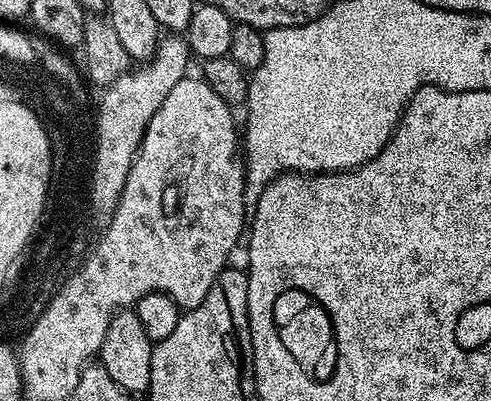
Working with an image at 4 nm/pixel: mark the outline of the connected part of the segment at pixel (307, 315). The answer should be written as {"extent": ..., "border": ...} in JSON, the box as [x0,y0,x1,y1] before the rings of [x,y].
{"extent":[271,285,341,385],"border":[[[290,285],[282,290],[271,309],[271,322],[280,348],[287,353],[286,364],[292,368],[292,374],[296,378],[303,383],[323,385],[331,377],[335,377],[336,367],[341,360],[341,342],[331,313],[327,313],[324,305],[311,305],[304,292],[299,292],[295,285]]]}

